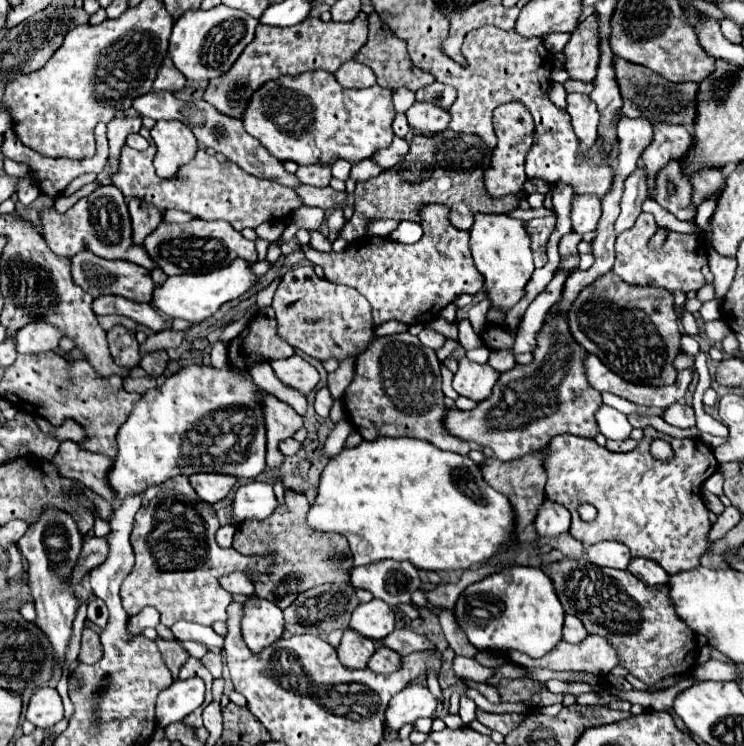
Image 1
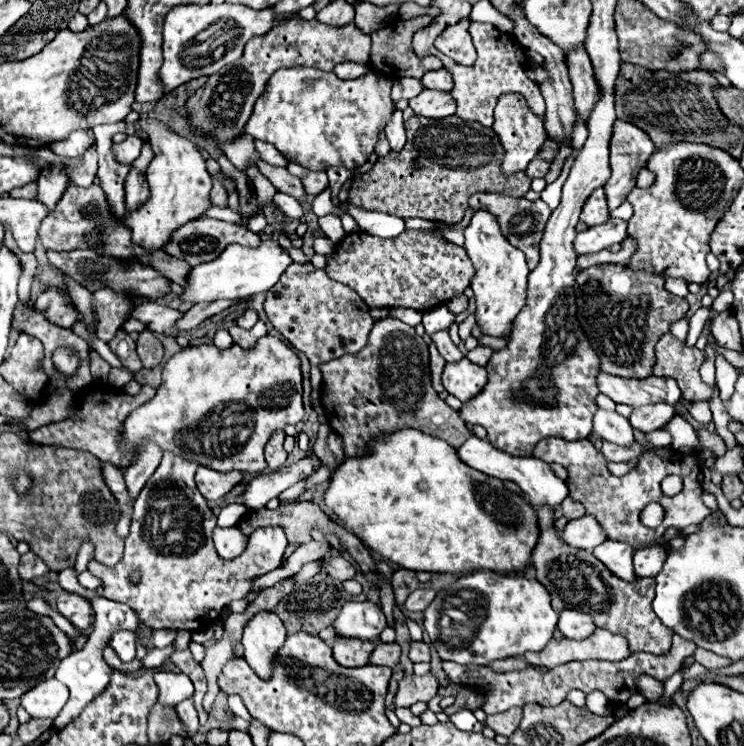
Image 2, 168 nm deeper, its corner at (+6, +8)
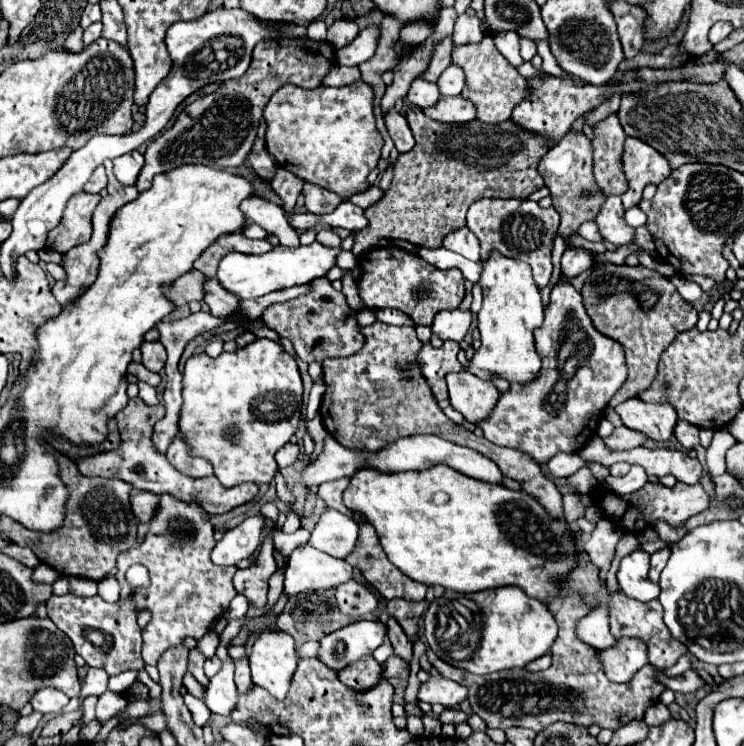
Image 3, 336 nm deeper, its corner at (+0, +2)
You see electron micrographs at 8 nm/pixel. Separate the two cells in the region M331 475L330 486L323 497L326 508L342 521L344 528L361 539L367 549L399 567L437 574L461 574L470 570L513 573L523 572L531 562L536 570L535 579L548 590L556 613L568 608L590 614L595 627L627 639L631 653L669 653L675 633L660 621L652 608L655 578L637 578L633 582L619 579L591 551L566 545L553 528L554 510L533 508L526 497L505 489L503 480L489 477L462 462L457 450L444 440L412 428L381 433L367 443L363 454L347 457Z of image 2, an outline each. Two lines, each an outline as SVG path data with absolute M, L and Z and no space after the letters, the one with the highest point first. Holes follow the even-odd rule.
M405 428L393 431L393 433L381 433L367 443L365 452L353 457L347 457L343 463L339 464L331 474L330 486L324 493L324 505L330 509L340 521L344 528L354 533L362 540L362 543L384 559L403 567L403 569L414 572L429 571L437 574L455 573L461 574L470 570L492 570L500 573L523 572L531 562L533 547L536 546L539 537L539 525L537 521L536 509L527 503L526 497L520 496L509 489L505 489L503 480L489 477L480 471L472 469L469 465L462 462L455 448L445 443L444 440L432 437L424 432Z
M536 509L539 537L533 547L531 563L536 570L536 578L551 596L551 605L559 613L564 609L581 611L593 616L595 627L622 635L627 639L631 653L645 652L667 655L672 647L674 631L660 621L654 613L655 578L637 578L633 582L619 579L604 563L588 550L575 549L562 542L561 534L555 532L555 511Z

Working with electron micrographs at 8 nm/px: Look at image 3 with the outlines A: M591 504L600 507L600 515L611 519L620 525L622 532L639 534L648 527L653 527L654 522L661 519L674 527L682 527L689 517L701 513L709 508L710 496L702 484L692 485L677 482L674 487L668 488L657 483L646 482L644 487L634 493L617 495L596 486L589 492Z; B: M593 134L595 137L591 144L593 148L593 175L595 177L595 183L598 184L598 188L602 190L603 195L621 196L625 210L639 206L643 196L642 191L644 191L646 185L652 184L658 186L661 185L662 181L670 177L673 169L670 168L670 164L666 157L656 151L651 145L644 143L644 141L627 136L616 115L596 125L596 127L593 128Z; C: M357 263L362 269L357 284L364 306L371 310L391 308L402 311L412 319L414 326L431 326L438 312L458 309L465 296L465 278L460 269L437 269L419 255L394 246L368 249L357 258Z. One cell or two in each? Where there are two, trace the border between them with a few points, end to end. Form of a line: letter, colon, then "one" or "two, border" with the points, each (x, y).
A: one
B: two, border (627, 136), (623, 142), (621, 161), (628, 185), (620, 195)
C: one

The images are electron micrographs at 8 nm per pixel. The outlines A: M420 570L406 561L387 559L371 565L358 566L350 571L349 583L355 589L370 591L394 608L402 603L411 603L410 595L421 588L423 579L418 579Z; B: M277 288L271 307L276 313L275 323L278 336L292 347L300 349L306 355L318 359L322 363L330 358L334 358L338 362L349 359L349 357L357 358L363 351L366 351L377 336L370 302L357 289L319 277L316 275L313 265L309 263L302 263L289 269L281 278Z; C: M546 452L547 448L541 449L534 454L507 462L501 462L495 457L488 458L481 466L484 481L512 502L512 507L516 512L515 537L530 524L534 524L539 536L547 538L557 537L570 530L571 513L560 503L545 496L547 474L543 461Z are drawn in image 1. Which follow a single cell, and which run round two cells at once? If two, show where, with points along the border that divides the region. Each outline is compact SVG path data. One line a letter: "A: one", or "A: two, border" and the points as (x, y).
A: one
B: one
C: two, border (545, 496), (537, 509), (533, 523)

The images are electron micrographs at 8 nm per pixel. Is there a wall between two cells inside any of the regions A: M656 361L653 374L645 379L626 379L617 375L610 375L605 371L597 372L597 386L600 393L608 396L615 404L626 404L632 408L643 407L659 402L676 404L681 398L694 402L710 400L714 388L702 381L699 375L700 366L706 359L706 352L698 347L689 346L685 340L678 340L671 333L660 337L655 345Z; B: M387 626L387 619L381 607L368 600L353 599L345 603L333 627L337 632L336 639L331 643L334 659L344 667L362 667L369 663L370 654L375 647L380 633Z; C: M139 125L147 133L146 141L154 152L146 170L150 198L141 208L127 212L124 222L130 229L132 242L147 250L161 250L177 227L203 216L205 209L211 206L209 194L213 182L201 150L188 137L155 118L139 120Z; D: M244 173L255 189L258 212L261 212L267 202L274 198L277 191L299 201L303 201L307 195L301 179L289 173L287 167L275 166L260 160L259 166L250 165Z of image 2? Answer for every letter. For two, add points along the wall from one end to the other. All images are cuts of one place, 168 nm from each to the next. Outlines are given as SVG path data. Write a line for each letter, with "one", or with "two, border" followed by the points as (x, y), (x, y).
A: two, border (653, 374), (671, 377), (677, 384), (681, 397)
B: two, border (337, 636), (352, 636), (374, 641)
C: one
D: two, border (258, 166), (257, 168), (277, 190)

